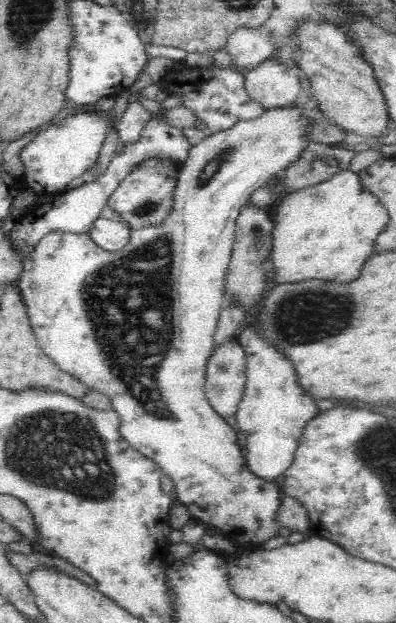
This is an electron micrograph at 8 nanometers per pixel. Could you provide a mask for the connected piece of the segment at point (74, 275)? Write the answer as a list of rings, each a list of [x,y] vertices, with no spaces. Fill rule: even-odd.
[[[287,104],[287,106],[267,108],[259,118],[239,121],[229,130],[206,137],[200,143],[191,146],[187,160],[185,160],[178,175],[174,205],[170,215],[158,227],[147,227],[140,231],[132,231],[129,244],[125,248],[117,252],[103,250],[95,245],[88,232],[82,235],[71,233],[50,234],[39,241],[30,255],[22,259],[23,272],[21,272],[17,282],[20,295],[23,297],[28,310],[30,325],[43,352],[50,356],[51,360],[54,360],[55,364],[58,364],[64,372],[83,381],[83,384],[87,385],[90,390],[97,390],[111,398],[113,409],[121,417],[120,429],[123,438],[135,450],[139,450],[143,456],[147,456],[147,458],[159,464],[163,475],[170,476],[173,479],[176,501],[183,502],[183,505],[189,509],[189,513],[196,520],[204,523],[206,527],[221,532],[225,537],[235,540],[235,542],[248,542],[248,545],[255,547],[278,534],[280,526],[275,523],[275,519],[272,517],[278,512],[279,506],[283,502],[279,500],[280,488],[272,484],[272,481],[259,478],[249,471],[244,451],[240,451],[239,446],[237,446],[237,429],[229,426],[223,417],[215,413],[215,410],[207,401],[204,384],[206,382],[207,363],[215,350],[214,336],[220,317],[219,310],[221,310],[221,304],[224,303],[223,298],[225,298],[225,274],[227,274],[231,248],[233,248],[233,240],[235,240],[235,222],[243,207],[249,204],[249,196],[264,184],[271,183],[276,176],[287,170],[291,163],[298,161],[306,146],[311,142],[309,134],[312,131],[315,119],[310,117],[301,107],[301,105]],[[133,332],[137,332],[137,334],[141,332],[141,336],[149,336],[149,344],[125,344],[127,336],[131,336]]]

